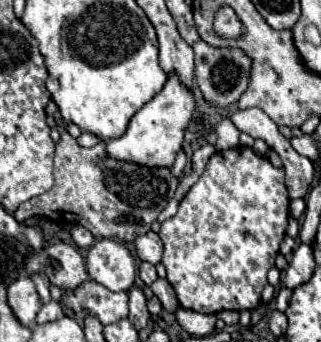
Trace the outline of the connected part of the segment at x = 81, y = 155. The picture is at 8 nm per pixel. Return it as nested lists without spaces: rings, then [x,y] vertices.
[[[67,131],[61,133],[57,145],[55,145],[55,185],[51,191],[37,195],[29,199],[27,203],[21,203],[15,211],[17,221],[25,221],[29,217],[49,217],[55,221],[77,221],[79,225],[87,227],[95,239],[117,239],[117,241],[133,241],[137,235],[145,235],[151,229],[151,223],[157,219],[157,215],[167,207],[167,203],[173,199],[179,179],[171,173],[169,167],[143,167],[131,161],[119,161],[107,155],[105,143],[97,143],[91,149],[81,147]]]

